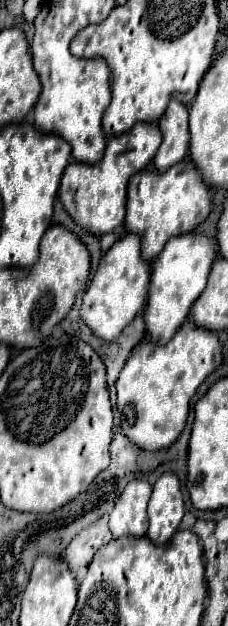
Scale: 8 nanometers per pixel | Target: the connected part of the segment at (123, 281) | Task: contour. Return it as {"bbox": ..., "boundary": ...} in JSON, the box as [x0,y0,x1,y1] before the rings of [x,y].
{"bbox":[81,234,151,340],"boundary":[[[125,234],[101,258],[99,268],[83,296],[81,318],[103,340],[115,340],[121,330],[137,316],[147,302],[147,284],[151,280],[149,264],[141,258],[139,236]]]}

